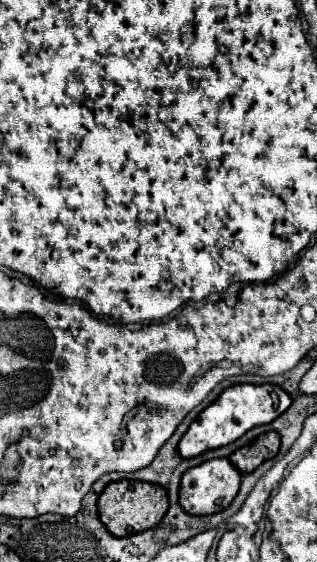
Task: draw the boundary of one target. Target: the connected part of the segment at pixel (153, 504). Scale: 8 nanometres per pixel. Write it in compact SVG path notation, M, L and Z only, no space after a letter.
M119 480L119 482L111 482L103 490L103 494L99 496L97 508L99 508L99 518L105 524L105 528L113 536L123 538L133 532L143 532L143 530L157 526L169 508L169 498L167 498L167 490L159 484L137 482L137 480Z

